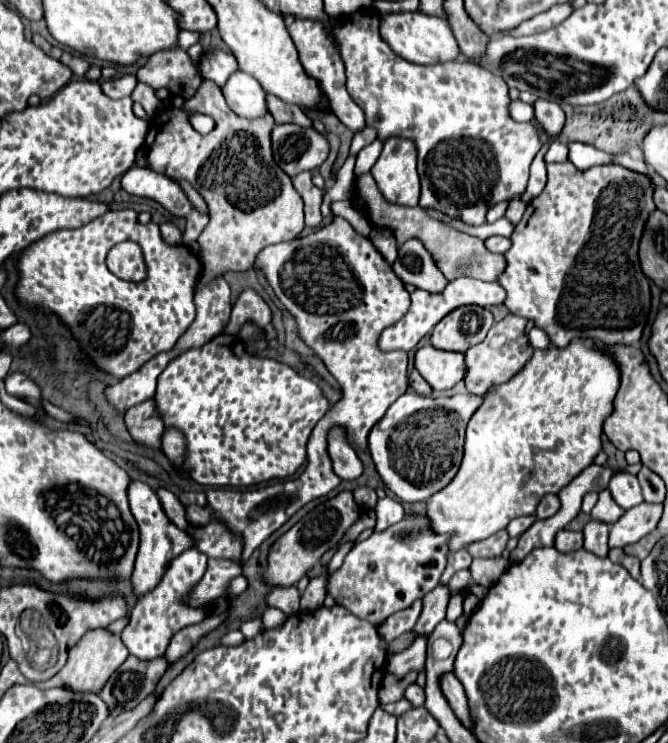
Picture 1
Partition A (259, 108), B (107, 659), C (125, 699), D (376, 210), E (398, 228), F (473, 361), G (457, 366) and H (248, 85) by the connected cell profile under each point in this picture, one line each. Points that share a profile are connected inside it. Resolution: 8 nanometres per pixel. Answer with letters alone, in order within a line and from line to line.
A H
B
C
D E
F
G

